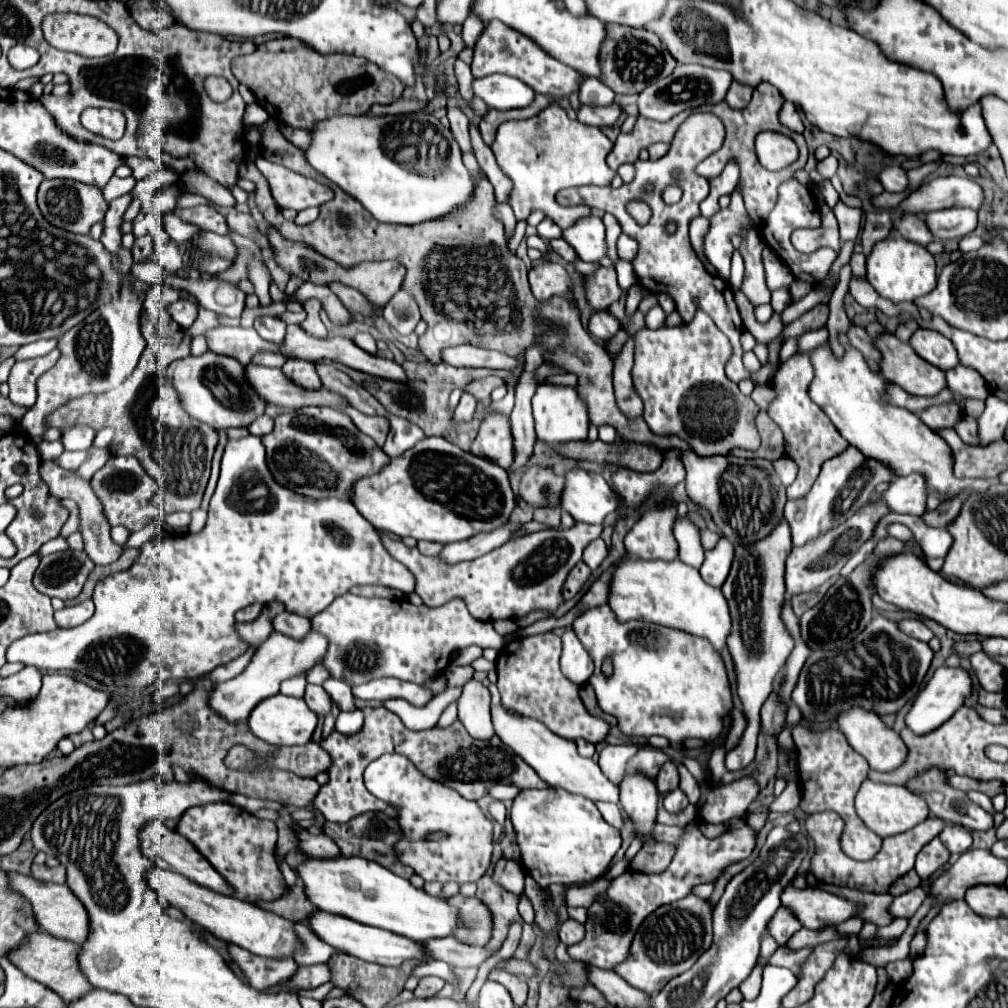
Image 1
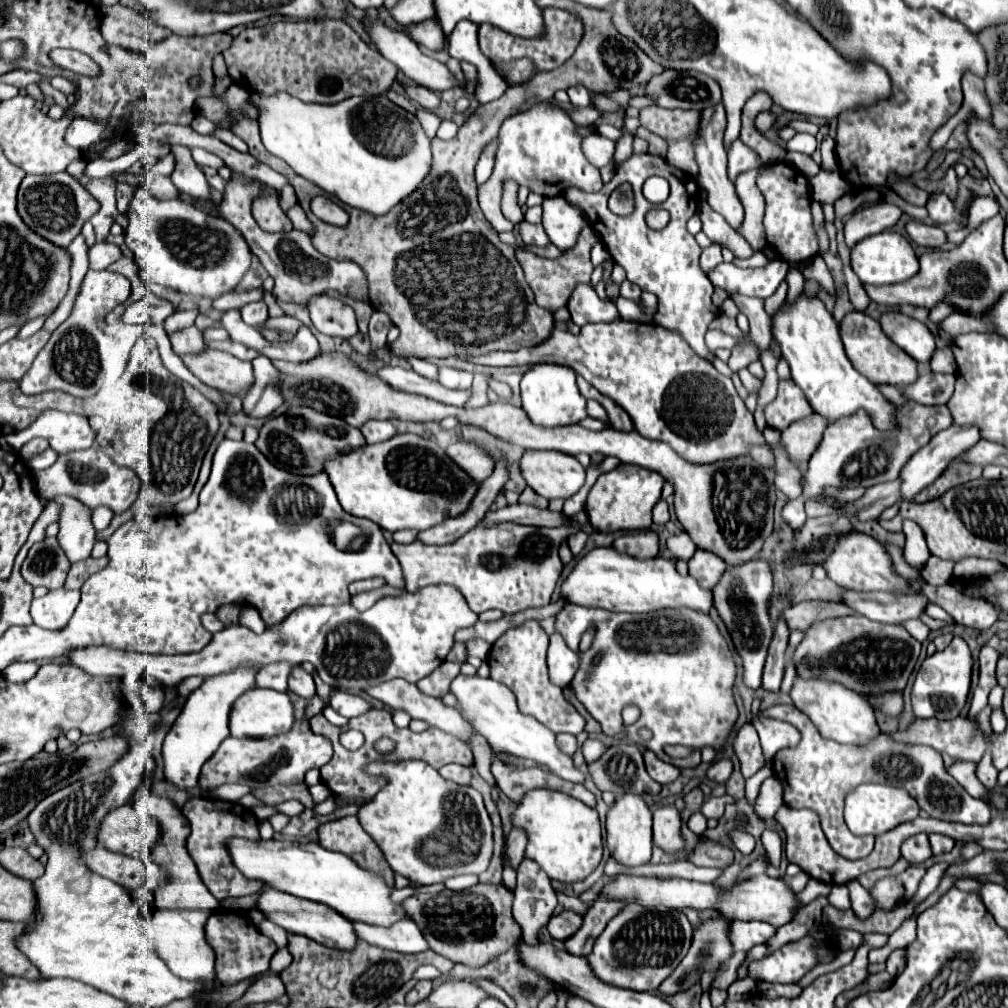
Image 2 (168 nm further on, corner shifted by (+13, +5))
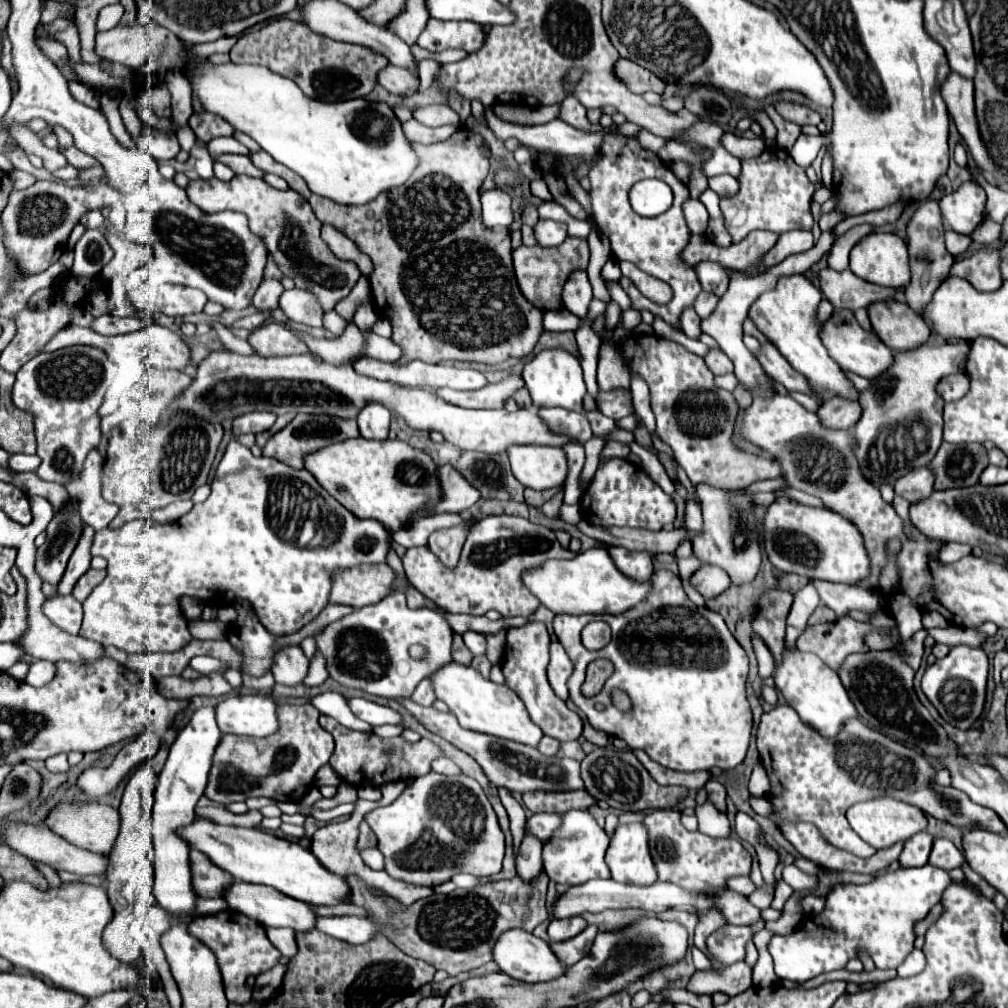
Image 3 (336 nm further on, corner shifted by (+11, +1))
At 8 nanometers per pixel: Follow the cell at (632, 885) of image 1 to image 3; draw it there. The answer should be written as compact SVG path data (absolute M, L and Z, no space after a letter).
M588 926L576 938L570 938L564 942L550 942L550 948L554 950L554 954L558 954L560 962L564 962L566 966L572 966L590 952L590 946L592 946L596 934L598 934L598 928Z

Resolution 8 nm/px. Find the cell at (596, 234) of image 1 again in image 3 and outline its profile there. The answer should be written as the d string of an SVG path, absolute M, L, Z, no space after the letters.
M540 218L536 222L536 226L534 226L534 236L536 236L536 242L540 246L558 246L558 244L562 244L566 240L568 232L566 232L564 224Z

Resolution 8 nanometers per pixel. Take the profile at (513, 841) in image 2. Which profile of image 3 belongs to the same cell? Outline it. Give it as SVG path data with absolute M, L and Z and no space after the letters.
M532 814L528 818L530 832L536 834L540 840L548 840L560 824L562 824L562 818L558 814Z

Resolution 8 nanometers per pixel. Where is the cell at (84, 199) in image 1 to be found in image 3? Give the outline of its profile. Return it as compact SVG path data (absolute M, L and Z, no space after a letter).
M98 180L96 184L86 186L68 186L64 182L36 182L26 190L12 192L8 206L2 212L2 226L6 250L10 254L10 260L14 262L18 276L44 272L66 250L66 240L84 212L100 210L102 206L110 206L118 200L120 192L116 188L110 188L106 180Z

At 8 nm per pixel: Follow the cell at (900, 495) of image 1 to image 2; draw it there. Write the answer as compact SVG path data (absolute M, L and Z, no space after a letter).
M952 424L950 428L942 430L940 434L936 434L924 448L920 448L908 462L906 466L900 470L900 498L902 502L910 502L920 490L924 490L928 484L932 484L936 478L940 478L940 474L950 466L950 462L960 456L962 452L966 452L970 446L974 446L980 440L980 428L968 424L968 426L956 426Z

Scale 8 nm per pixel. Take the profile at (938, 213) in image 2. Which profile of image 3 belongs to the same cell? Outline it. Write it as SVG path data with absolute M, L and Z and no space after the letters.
M962 182L958 190L940 200L946 224L960 234L972 234L982 224L984 206L986 192L976 182Z

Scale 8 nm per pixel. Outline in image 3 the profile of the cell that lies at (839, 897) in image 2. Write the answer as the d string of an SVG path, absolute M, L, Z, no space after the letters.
M926 864L922 868L898 868L898 870L880 874L872 882L860 884L860 886L836 884L830 890L830 894L826 896L826 904L824 904L822 912L810 914L804 920L804 924L798 930L794 930L792 934L770 938L768 952L774 960L776 976L782 980L790 980L790 982L806 982L822 972L844 968L848 960L858 958L860 950L864 950L874 960L876 968L880 968L880 970L898 968L914 948L914 938L916 938L914 924L924 920L928 916L928 912L942 900L942 894L946 890L946 886L950 886L950 882L956 882L956 880L952 880L946 870Z

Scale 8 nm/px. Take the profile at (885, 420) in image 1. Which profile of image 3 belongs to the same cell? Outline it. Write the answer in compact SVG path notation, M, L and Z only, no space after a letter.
M804 274L780 276L772 290L762 292L754 300L754 304L748 310L748 316L756 324L756 328L762 334L766 334L770 342L780 350L780 354L794 366L794 370L804 374L810 380L810 384L818 392L822 392L824 400L830 400L836 394L850 400L858 400L858 390L854 390L854 386L844 378L844 372L828 356L820 340L822 322L816 320L816 308L820 300L822 300L820 290Z

